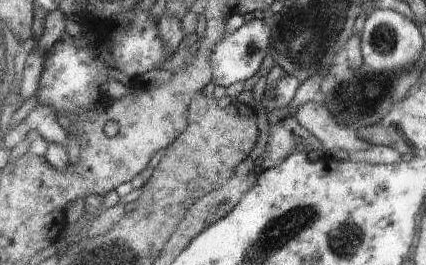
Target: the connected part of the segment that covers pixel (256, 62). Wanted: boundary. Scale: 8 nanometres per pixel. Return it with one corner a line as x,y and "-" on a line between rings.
248,18
238,30
225,36
213,57
213,83
222,87
232,86
235,82
246,81
259,73
266,57
271,54
271,30
268,22

